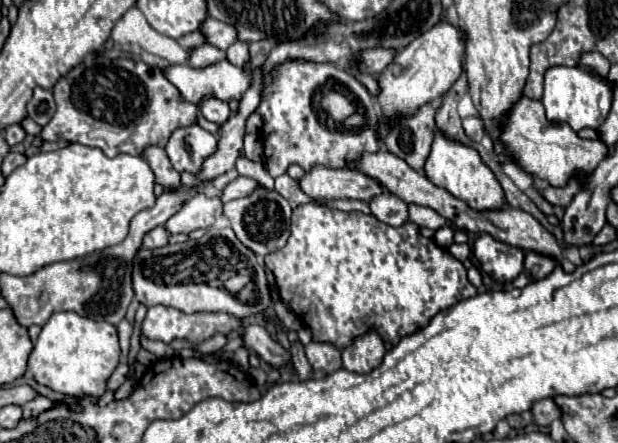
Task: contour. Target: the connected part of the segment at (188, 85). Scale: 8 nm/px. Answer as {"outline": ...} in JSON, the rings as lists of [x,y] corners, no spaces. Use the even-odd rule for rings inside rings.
{"outline":[[[221,61],[205,69],[195,69],[191,65],[171,65],[165,75],[181,91],[181,97],[191,103],[199,103],[201,97],[213,95],[217,99],[241,99],[251,83],[251,69],[243,71],[241,67]]]}

